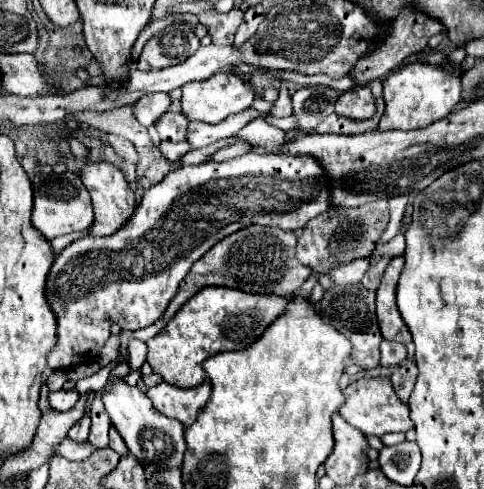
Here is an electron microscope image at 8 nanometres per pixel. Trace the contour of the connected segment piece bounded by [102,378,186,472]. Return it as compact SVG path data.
M116 378L116 380L108 380L106 388L104 388L104 406L110 414L110 420L112 424L116 426L116 430L120 432L122 440L126 442L128 450L140 460L140 464L146 468L146 472L158 472L158 464L150 462L148 456L146 456L146 450L142 448L142 432L146 428L150 430L162 430L166 432L170 438L172 438L172 448L174 452L170 454L170 466L182 466L182 458L184 458L184 452L186 452L186 442L184 442L184 426L178 422L178 420L172 420L168 416L160 416L160 412L156 412L156 408L152 408L152 402L148 400L148 396L138 388L138 386L126 386L126 382L122 378Z

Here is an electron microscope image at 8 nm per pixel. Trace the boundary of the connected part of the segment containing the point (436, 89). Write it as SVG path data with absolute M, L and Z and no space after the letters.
M414 62L390 72L382 82L382 96L386 102L378 130L416 130L448 116L460 102L460 76L444 72L438 66Z

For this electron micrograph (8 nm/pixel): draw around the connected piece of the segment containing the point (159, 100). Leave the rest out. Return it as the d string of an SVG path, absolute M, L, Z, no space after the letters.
M148 94L134 102L134 116L142 126L152 126L170 108L168 94Z

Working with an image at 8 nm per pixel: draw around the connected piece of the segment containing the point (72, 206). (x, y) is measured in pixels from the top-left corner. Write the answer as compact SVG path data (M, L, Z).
M64 172L64 174L36 174L32 176L32 188L34 188L34 208L32 208L32 226L46 238L52 240L62 234L70 232L84 232L92 226L94 214L88 190L80 182L80 176L76 172Z

